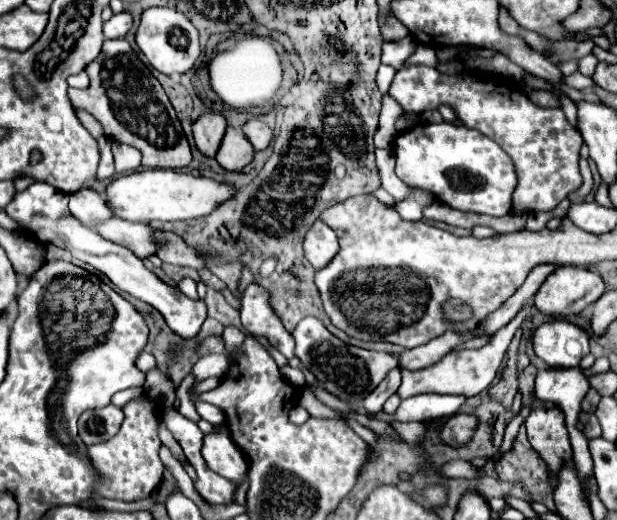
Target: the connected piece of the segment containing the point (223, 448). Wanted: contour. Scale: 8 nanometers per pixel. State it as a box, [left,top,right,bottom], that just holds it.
[202,431,248,485]

